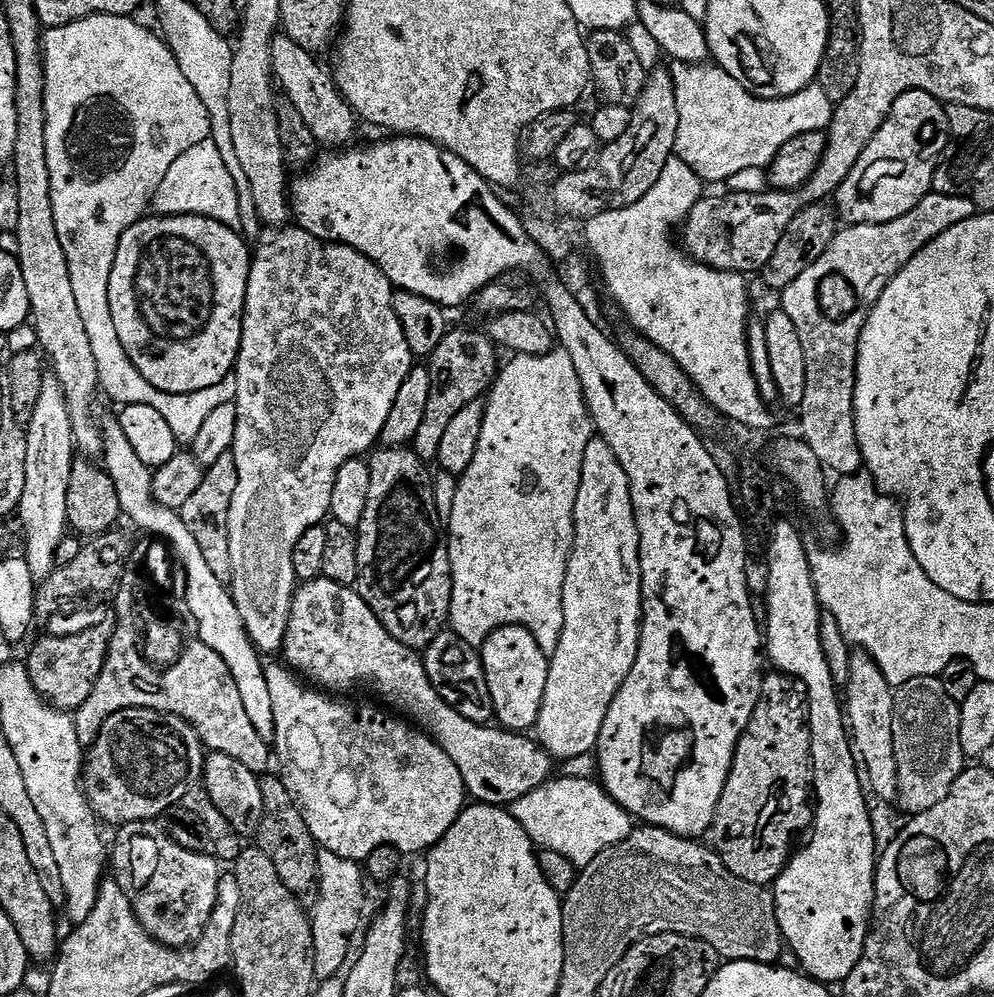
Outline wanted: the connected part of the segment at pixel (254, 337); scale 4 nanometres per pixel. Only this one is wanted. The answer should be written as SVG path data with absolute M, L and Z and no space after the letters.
M268 226L261 231L258 237L258 243L255 245L254 255L252 257L252 269L250 270L250 278L246 286L246 302L244 303L244 321L242 322L242 342L240 343L240 353L236 359L234 369L234 379L236 382L236 398L235 406L238 410L238 430L234 434L234 442L232 443L231 452L238 462L238 490L234 490L234 502L230 506L230 522L228 529L230 530L230 566L232 567L232 583L230 591L234 602L238 606L238 614L242 614L242 622L246 626L246 630L250 634L250 638L254 642L256 651L261 654L267 652L279 653L284 646L284 639L288 633L290 626L290 610L292 609L292 598L296 595L298 581L294 574L294 546L298 542L298 538L302 538L302 534L306 534L306 530L323 525L326 517L330 513L330 494L334 494L334 478L338 478L338 469L346 466L346 462L363 457L365 454L371 453L377 447L380 435L382 434L382 426L386 426L386 418L390 418L390 409L394 407L394 402L398 399L398 390L402 387L402 382L406 382L406 378L412 373L414 367L414 357L410 346L406 342L406 334L402 334L402 322L398 322L398 314L392 305L392 297L394 289L392 284L386 278L386 274L382 274L382 270L374 262L370 262L370 258L366 258L366 254L362 254L358 250L354 250L345 244L333 244L331 240L319 240L314 234L310 234L306 230L302 230L298 226Z

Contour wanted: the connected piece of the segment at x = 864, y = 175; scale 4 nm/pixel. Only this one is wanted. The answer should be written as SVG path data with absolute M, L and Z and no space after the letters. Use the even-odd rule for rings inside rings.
M910 90L906 94L902 94L898 98L898 102L894 102L894 106L890 110L886 122L882 122L878 134L874 134L874 138L870 138L866 150L862 150L858 162L854 162L854 170L850 170L850 174L836 192L834 208L839 219L848 226L881 224L882 222L894 222L894 218L902 218L902 214L910 214L910 210L914 210L914 206L918 206L918 202L922 202L922 198L932 191L932 179L936 173L938 148L936 152L934 145L924 141L924 131L927 130L928 124L944 126L947 123L947 107L938 98L926 94L926 90Z

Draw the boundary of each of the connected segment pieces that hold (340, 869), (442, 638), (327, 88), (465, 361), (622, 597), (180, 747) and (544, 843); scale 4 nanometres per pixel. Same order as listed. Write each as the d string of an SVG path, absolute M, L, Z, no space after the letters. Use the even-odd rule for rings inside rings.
M318 851L320 882L315 897L316 913L311 913L312 933L314 934L314 966L317 981L341 975L344 963L347 965L348 951L352 939L360 928L360 911L364 908L364 884L366 873L355 860L347 860L333 852Z
M445 630L438 634L438 638L434 638L434 642L430 642L428 648L423 649L422 659L426 674L438 694L442 694L442 698L450 702L458 714L462 714L462 718L470 718L470 722L482 725L487 725L493 719L490 686L486 686L486 674L477 648L458 638L456 632Z
M276 34L272 37L272 74L279 91L286 100L302 114L303 121L310 128L320 146L329 144L329 149L340 150L351 145L356 136L358 117L336 87L333 73L319 64L313 53L302 50L290 37Z
M453 327L444 335L438 350L434 350L434 354L430 357L430 363L427 365L428 373L432 375L430 378L430 402L426 402L426 414L422 417L422 427L418 429L414 441L414 450L418 454L418 458L422 458L426 462L435 461L438 446L441 445L442 437L445 436L450 422L461 413L463 407L481 399L491 389L498 375L496 352L498 353L497 345L493 344L483 331L471 332L468 328Z
M599 438L589 442L582 458L582 478L578 498L574 502L574 530L576 537L562 590L562 642L548 661L546 698L542 698L542 710L534 729L535 739L556 762L578 758L578 754L595 753L596 743L602 734L602 722L606 722L606 714L610 714L610 706L618 690L622 690L630 670L634 670L640 645L640 626L645 617L644 599L640 593L640 539L630 482L614 450Z
M145 708L118 710L118 714L104 720L100 737L87 749L82 769L84 794L97 821L105 825L123 826L139 820L152 822L167 808L177 807L184 795L197 787L204 774L205 759L206 749L200 735L182 718Z
M563 775L538 786L526 798L518 798L510 811L537 849L554 850L577 866L589 864L599 852L622 842L634 827L633 817L610 798L603 784Z

